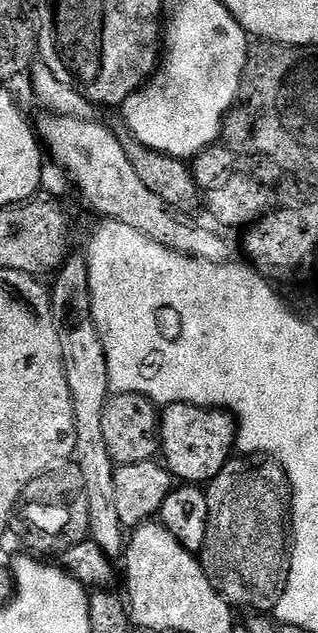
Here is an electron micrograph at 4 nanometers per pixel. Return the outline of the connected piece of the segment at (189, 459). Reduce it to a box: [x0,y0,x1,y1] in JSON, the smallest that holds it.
[159,402,237,484]

